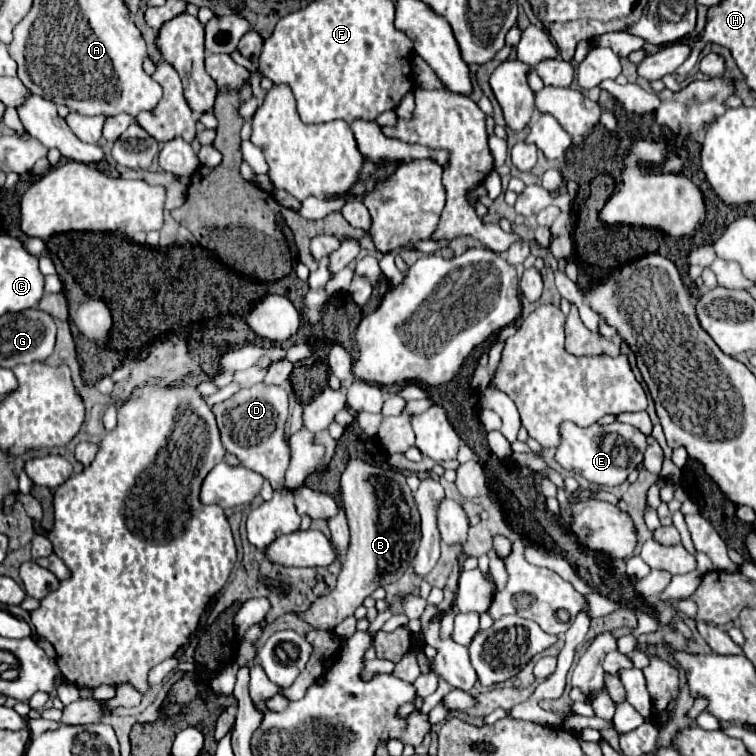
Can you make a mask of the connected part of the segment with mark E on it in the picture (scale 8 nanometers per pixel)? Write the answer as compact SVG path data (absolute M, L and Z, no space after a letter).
M575 423L561 425L561 445L557 447L555 459L561 467L583 475L587 481L599 487L615 487L621 485L627 475L641 465L643 453L647 449L647 437L633 425L627 423L611 423L611 425L589 425L577 427Z

